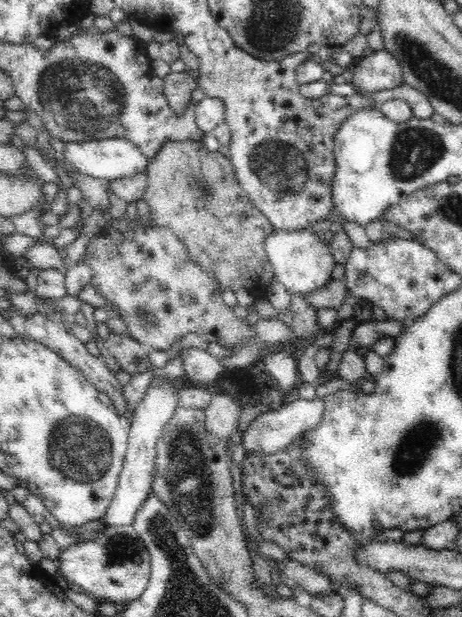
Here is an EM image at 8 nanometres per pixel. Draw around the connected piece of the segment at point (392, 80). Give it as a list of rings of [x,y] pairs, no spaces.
[[[386,49],[367,53],[354,68],[352,85],[363,94],[390,90],[404,82],[404,68],[393,51]]]

